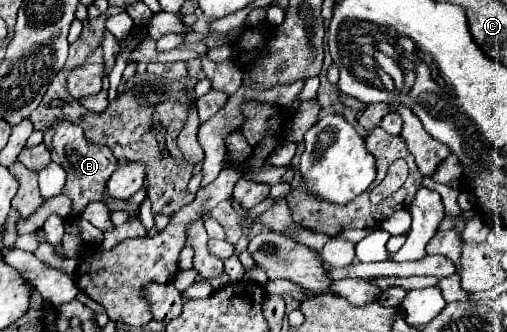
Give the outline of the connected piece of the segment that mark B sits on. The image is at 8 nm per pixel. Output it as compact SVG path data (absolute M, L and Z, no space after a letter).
M56 120L54 126L50 126L46 132L44 132L44 144L46 148L50 150L52 154L52 160L62 164L68 172L68 182L66 182L66 190L64 194L70 196L70 200L74 202L74 210L72 210L72 216L70 218L76 218L84 212L86 204L88 202L94 202L94 200L102 200L102 194L104 194L104 188L106 188L106 182L110 178L110 174L116 170L118 162L116 158L110 154L108 146L98 146L98 144L90 144L86 138L84 138L84 132L78 124L72 124L68 120Z

